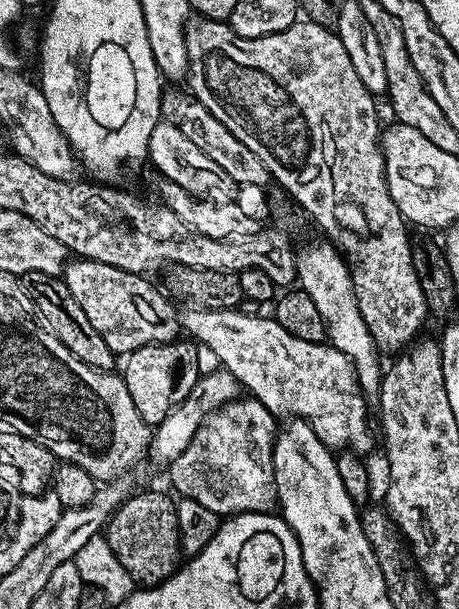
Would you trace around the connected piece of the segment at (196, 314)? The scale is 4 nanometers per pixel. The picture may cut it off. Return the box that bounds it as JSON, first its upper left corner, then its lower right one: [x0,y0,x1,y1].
[179,309,373,455]

